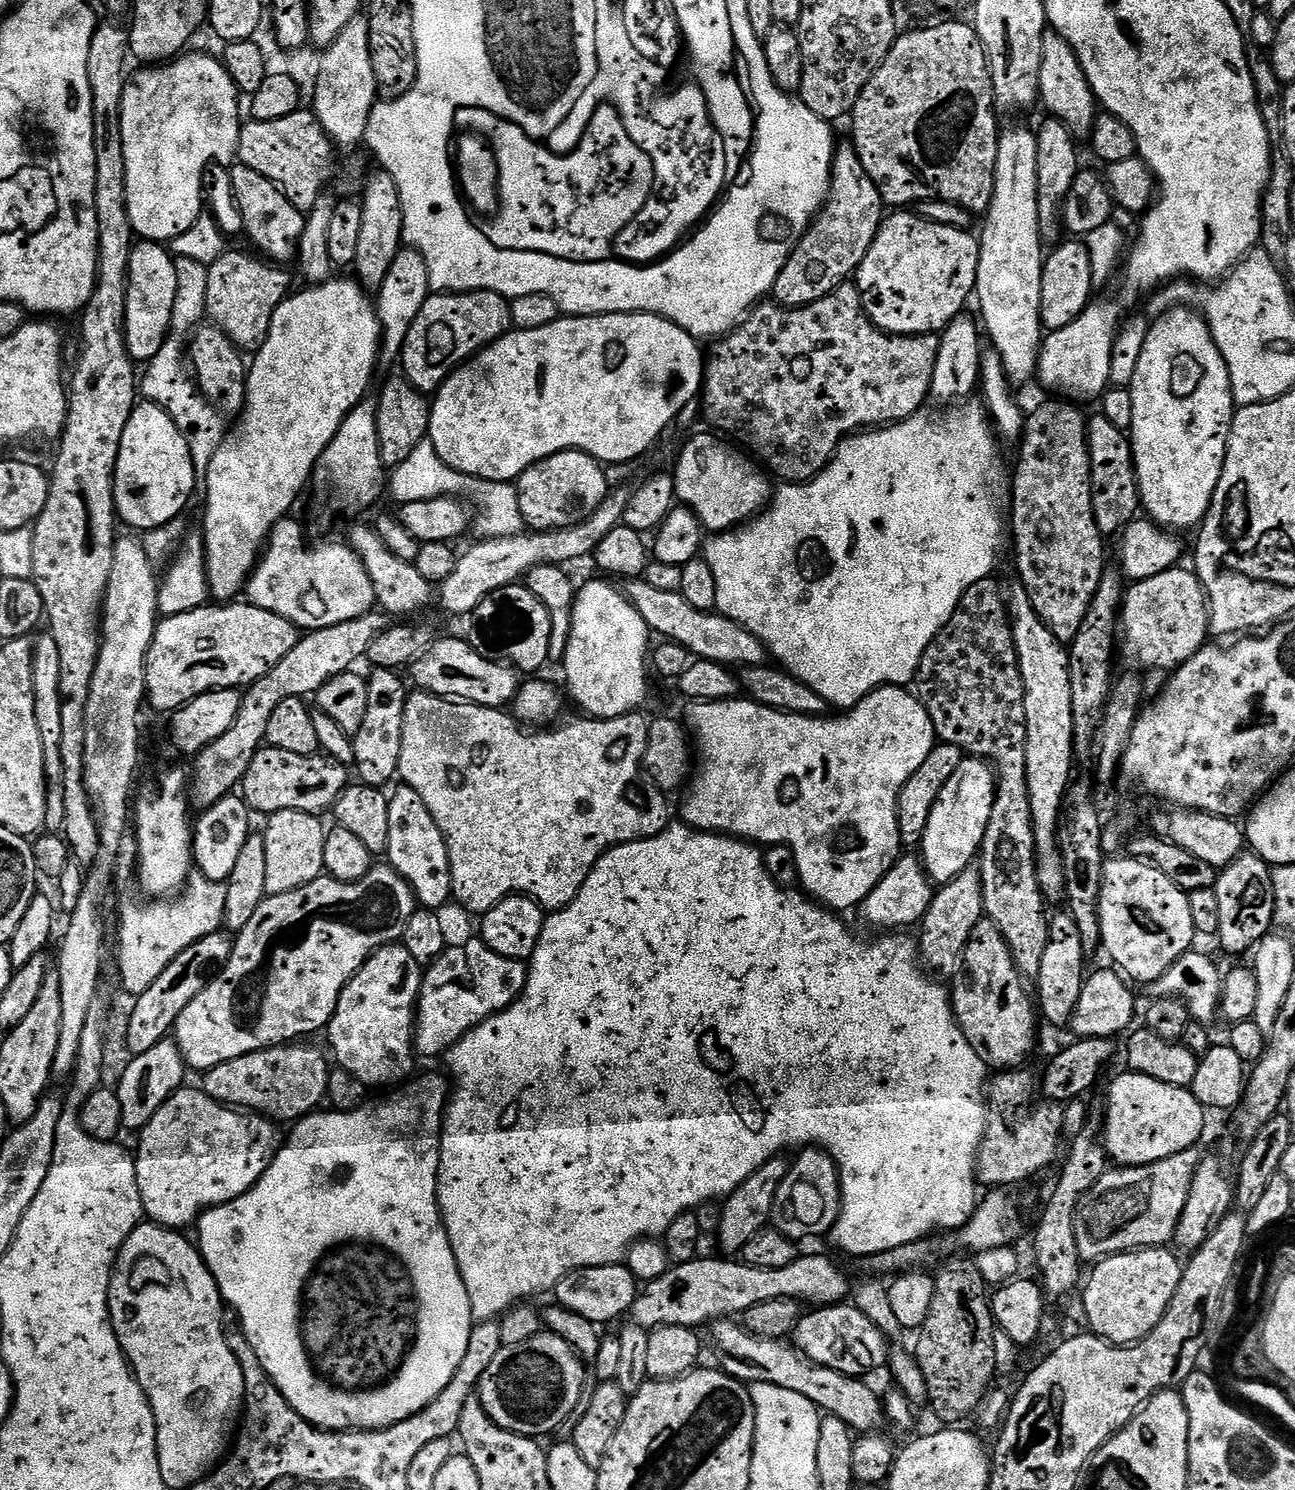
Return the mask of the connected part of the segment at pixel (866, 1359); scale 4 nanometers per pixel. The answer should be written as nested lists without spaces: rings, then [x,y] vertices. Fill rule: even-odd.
[[[841,1302],[820,1306],[809,1314],[801,1315],[794,1333],[795,1347],[803,1356],[809,1356],[816,1364],[841,1372],[844,1376],[867,1377],[867,1372],[884,1368],[890,1355],[890,1344],[880,1333],[880,1328],[851,1303]]]

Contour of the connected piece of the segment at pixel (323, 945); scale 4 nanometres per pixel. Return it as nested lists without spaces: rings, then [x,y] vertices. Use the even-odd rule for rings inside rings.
[[[384,862],[373,866],[361,880],[342,882],[325,874],[298,890],[290,890],[286,894],[265,896],[263,902],[258,906],[258,910],[254,910],[254,918],[250,918],[250,922],[246,922],[243,930],[235,933],[232,953],[226,967],[207,984],[202,990],[202,994],[198,994],[198,998],[194,998],[194,1002],[190,1002],[190,1006],[186,1006],[186,1010],[182,1010],[182,1014],[176,1019],[174,1039],[180,1048],[180,1053],[184,1056],[185,1065],[189,1069],[207,1070],[226,1062],[230,1058],[242,1058],[246,1054],[260,1052],[264,1048],[279,1048],[281,1044],[308,1038],[311,1032],[316,1032],[319,1028],[320,1031],[327,1029],[328,1023],[332,1020],[332,1015],[336,1013],[338,998],[344,987],[350,982],[350,978],[382,946],[403,941],[406,922],[410,922],[410,914],[414,914],[417,907],[418,901],[412,893],[412,887]]]

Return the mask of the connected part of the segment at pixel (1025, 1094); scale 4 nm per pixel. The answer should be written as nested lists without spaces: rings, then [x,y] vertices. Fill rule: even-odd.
[[[1028,1070],[997,1071],[986,1088],[988,1121],[976,1155],[976,1179],[988,1190],[1004,1190],[1007,1184],[1020,1184],[1038,1175],[1043,1168],[1055,1165],[1062,1152],[1064,1108],[1059,1103],[1036,1104],[1020,1120],[1020,1108],[1026,1107],[1038,1092],[1037,1077],[1035,1080],[1024,1071]]]

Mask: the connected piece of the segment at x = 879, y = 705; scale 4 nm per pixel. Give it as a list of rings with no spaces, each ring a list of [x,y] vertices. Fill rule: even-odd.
[[[904,686],[876,688],[873,692],[863,696],[850,710],[843,714],[832,714],[836,716],[829,715],[827,718],[824,716],[795,716],[789,712],[770,710],[747,698],[700,702],[695,705],[695,708],[696,736],[694,732],[694,744],[698,749],[698,771],[687,789],[688,797],[685,798],[684,805],[680,808],[679,819],[689,828],[694,828],[698,832],[735,836],[737,840],[746,840],[757,846],[785,844],[792,851],[793,858],[796,859],[796,872],[800,875],[801,884],[799,887],[811,899],[829,910],[859,909],[867,896],[876,889],[878,882],[882,882],[882,878],[902,855],[900,831],[898,830],[900,791],[902,786],[906,786],[906,782],[910,782],[910,774],[914,774],[914,770],[918,770],[918,766],[922,766],[922,762],[926,762],[926,754],[930,754],[930,750],[935,748],[938,743],[936,731],[930,722],[930,714],[926,714],[924,703],[921,702],[920,697]]]

